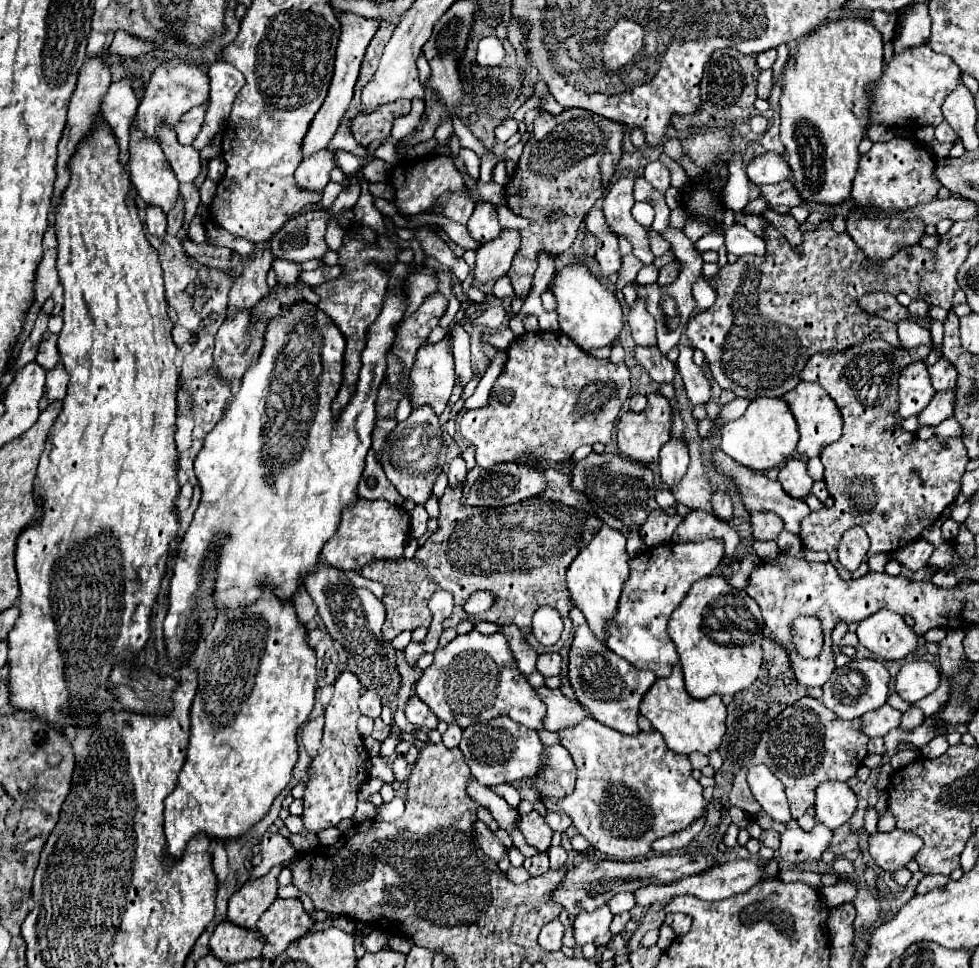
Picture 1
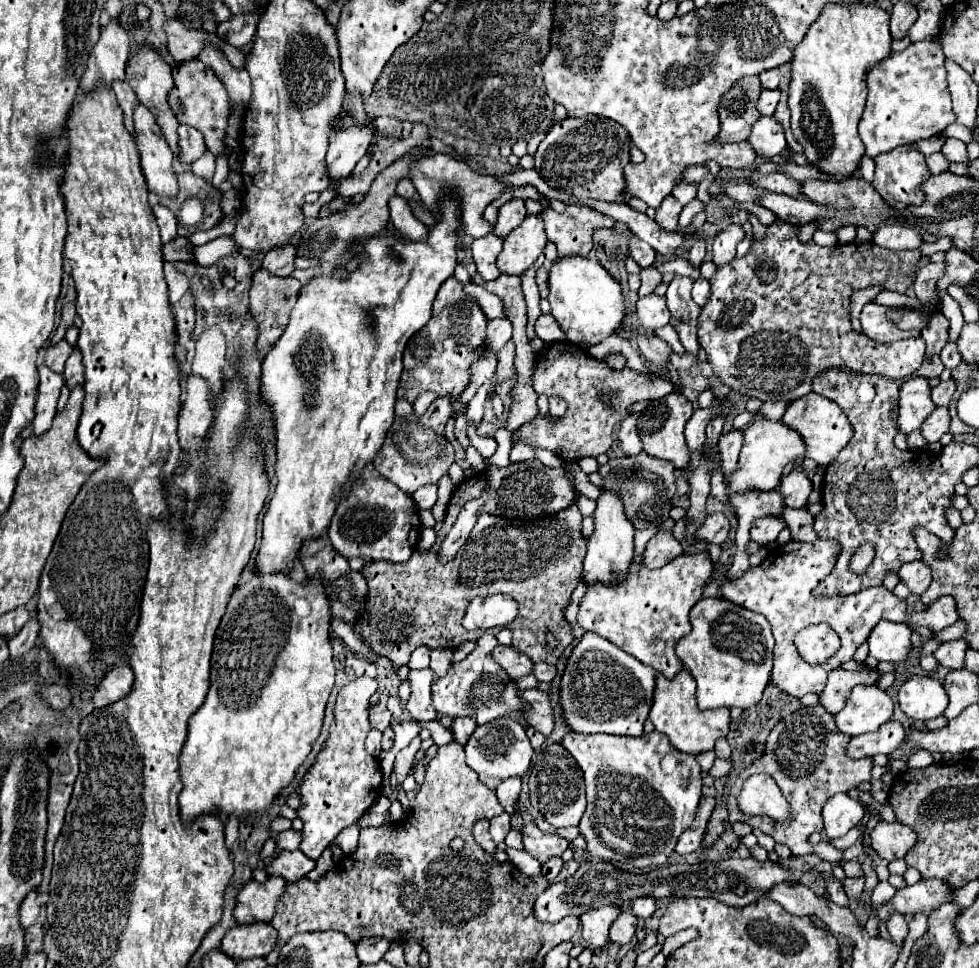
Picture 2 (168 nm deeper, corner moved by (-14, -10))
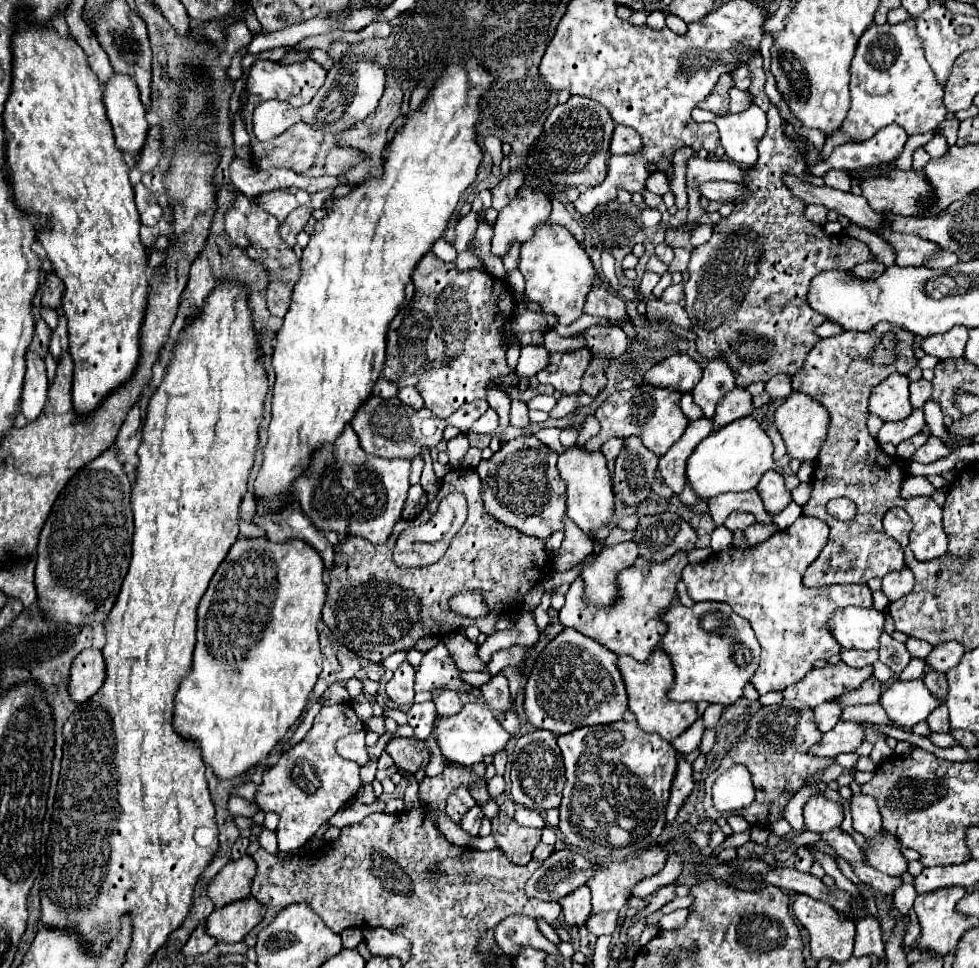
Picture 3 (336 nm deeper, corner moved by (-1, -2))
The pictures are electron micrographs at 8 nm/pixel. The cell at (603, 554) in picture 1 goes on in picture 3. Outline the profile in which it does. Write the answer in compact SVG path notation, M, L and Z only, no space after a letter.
M574 444L566 448L558 458L558 472L560 478L566 482L568 488L568 518L584 532L602 530L610 524L614 516L614 494L612 494L612 480L606 468L606 458L602 452L588 452L584 446Z

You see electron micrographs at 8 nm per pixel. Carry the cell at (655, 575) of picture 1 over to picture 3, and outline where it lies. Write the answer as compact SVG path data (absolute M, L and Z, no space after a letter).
M678 552L674 558L654 564L638 558L630 568L626 568L618 576L620 594L618 600L612 606L606 608L592 608L584 606L582 602L582 580L576 578L576 582L570 586L566 594L566 604L560 610L560 624L564 628L578 630L580 634L596 640L598 644L606 646L614 654L628 654L640 662L644 662L650 656L650 650L660 644L666 624L660 620L660 614L664 608L670 606L670 602L676 596L676 582L680 580L682 568L688 564L688 558L684 552Z

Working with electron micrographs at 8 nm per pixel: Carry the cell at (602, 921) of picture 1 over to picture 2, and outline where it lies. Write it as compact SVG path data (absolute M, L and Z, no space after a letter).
M603 906L599 910L591 910L591 914L583 914L581 936L589 944L589 948L597 950L597 948L603 948L611 942L609 928L619 914L621 914L621 910L615 906Z

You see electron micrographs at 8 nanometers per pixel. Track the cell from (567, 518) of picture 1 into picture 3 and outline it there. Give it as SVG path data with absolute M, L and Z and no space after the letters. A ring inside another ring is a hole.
M472 468L450 470L442 480L442 488L440 488L436 498L440 500L450 492L464 494L464 498L468 502L468 518L466 518L464 526L460 528L460 532L452 538L448 552L438 562L434 562L430 566L404 568L404 566L394 564L394 560L392 560L394 542L397 540L398 532L406 528L406 520L400 520L394 526L394 532L386 544L374 546L372 542L366 542L364 538L346 536L344 542L340 540L334 546L334 566L330 570L330 590L328 590L328 600L326 600L324 610L322 610L322 620L326 622L330 632L346 648L356 652L358 656L378 664L386 656L390 656L398 650L410 650L424 636L438 636L438 638L448 636L448 634L456 632L456 628L470 626L470 624L476 624L484 634L494 634L494 624L496 624L498 616L516 614L516 606L522 606L524 594L534 584L538 584L540 580L544 580L548 576L544 572L544 568L548 566L550 554L544 548L544 540L520 534L512 526L506 526L506 524L494 520L484 510L484 500L480 496L480 478L478 478L476 470L472 470ZM466 590L482 592L486 598L486 606L492 612L488 616L480 616L480 618L468 618L468 616L460 616L460 614L452 612L448 606L450 598L454 598L456 594L466 592Z

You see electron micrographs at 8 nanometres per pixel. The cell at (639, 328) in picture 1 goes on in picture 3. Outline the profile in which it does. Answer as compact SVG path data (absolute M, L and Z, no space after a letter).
M644 270L644 272L642 272L642 278L640 278L640 286L638 286L640 294L644 294L644 296L652 294L654 286L658 284L658 280L660 280L660 274L650 272L650 270Z

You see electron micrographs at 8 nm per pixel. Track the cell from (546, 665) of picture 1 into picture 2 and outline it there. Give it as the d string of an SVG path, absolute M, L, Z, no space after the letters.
M537 662L533 674L535 674L535 678L537 678L539 682L553 682L553 678L557 676L557 666L545 664L545 662Z

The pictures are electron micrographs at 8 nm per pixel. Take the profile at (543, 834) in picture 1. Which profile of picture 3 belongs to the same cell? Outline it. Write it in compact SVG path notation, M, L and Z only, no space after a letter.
M498 812L492 820L492 836L496 846L514 862L514 864L528 864L532 860L532 852L540 842L538 828L524 828L518 826L514 818L506 812Z

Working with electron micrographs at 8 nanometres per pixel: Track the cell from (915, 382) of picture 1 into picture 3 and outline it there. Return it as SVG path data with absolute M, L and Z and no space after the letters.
M890 374L878 386L872 388L870 394L870 414L878 416L882 422L898 422L904 420L910 412L910 394L908 394L908 378L902 374Z

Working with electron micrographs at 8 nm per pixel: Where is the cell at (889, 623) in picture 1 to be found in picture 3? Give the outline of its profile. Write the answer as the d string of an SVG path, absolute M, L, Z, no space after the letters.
M846 606L836 610L828 622L826 628L834 636L834 640L842 648L856 648L856 650L876 650L878 648L878 638L884 632L884 614L874 610L874 608L856 608L856 606Z

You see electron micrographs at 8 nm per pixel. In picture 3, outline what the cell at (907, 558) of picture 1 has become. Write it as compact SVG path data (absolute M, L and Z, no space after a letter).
M904 568L900 572L890 572L882 578L882 592L886 594L886 598L890 602L900 600L902 596L910 594L912 586L914 586L914 574L908 568Z

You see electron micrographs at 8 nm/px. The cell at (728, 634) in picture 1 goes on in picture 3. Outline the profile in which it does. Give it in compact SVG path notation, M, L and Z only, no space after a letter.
M696 602L692 608L676 604L662 620L668 628L662 638L662 648L670 656L674 668L674 686L668 690L668 698L678 702L734 704L758 668L760 644L750 624L728 604L720 602Z

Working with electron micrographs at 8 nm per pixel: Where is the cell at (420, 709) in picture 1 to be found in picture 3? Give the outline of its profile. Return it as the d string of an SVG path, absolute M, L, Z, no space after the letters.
M402 662L398 670L394 670L392 680L386 684L386 694L398 706L408 706L414 702L414 668L408 662Z

